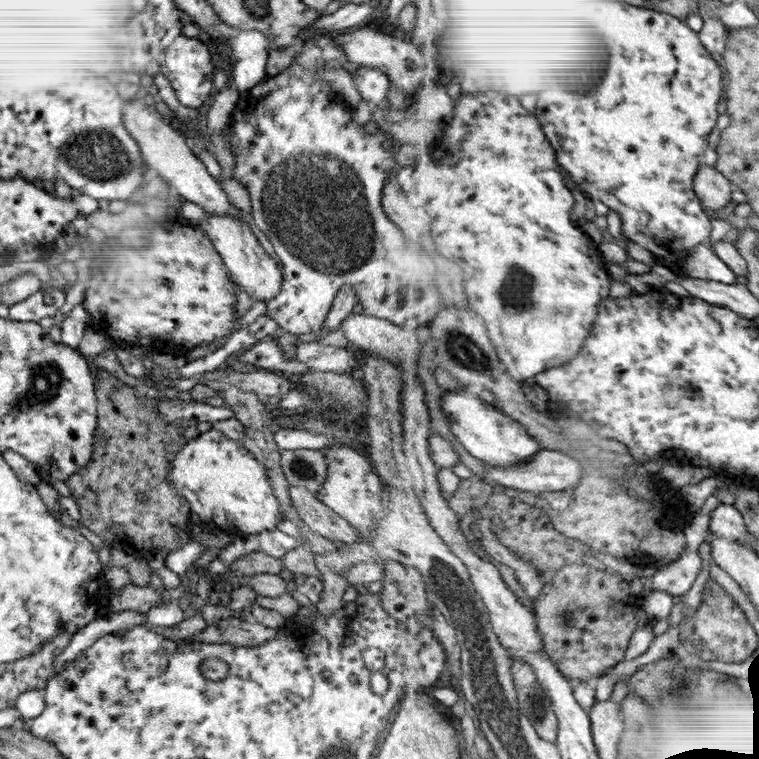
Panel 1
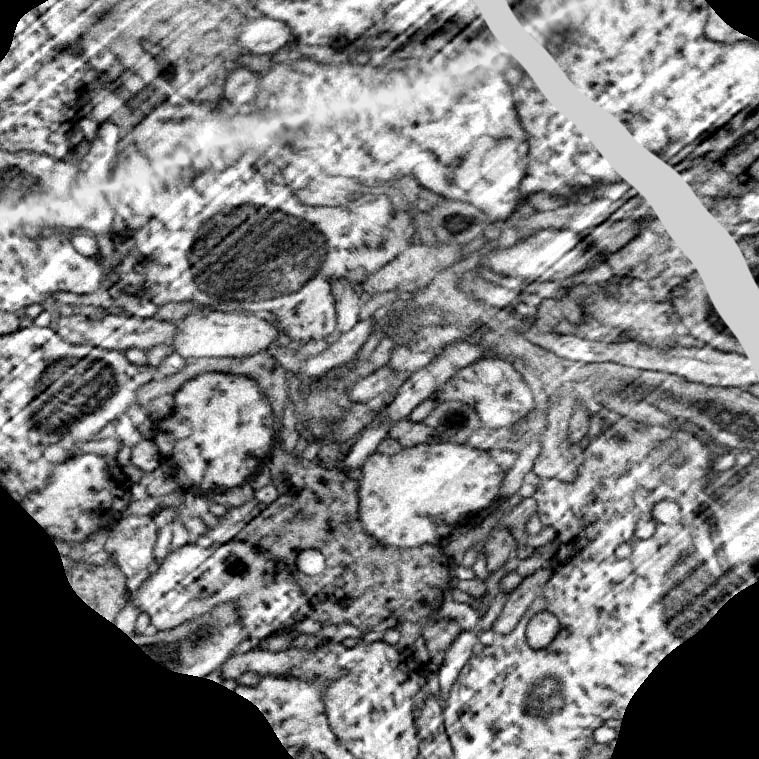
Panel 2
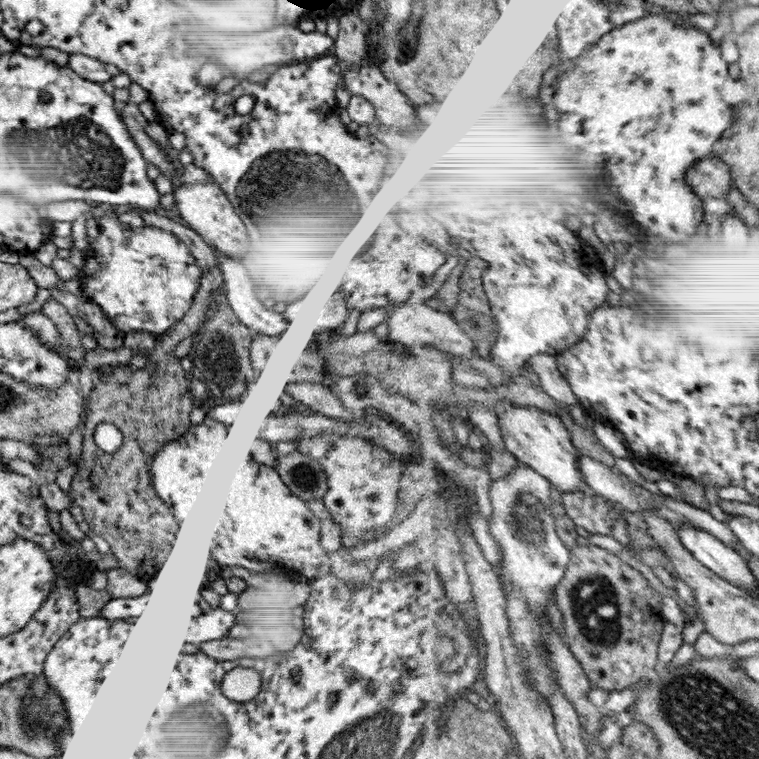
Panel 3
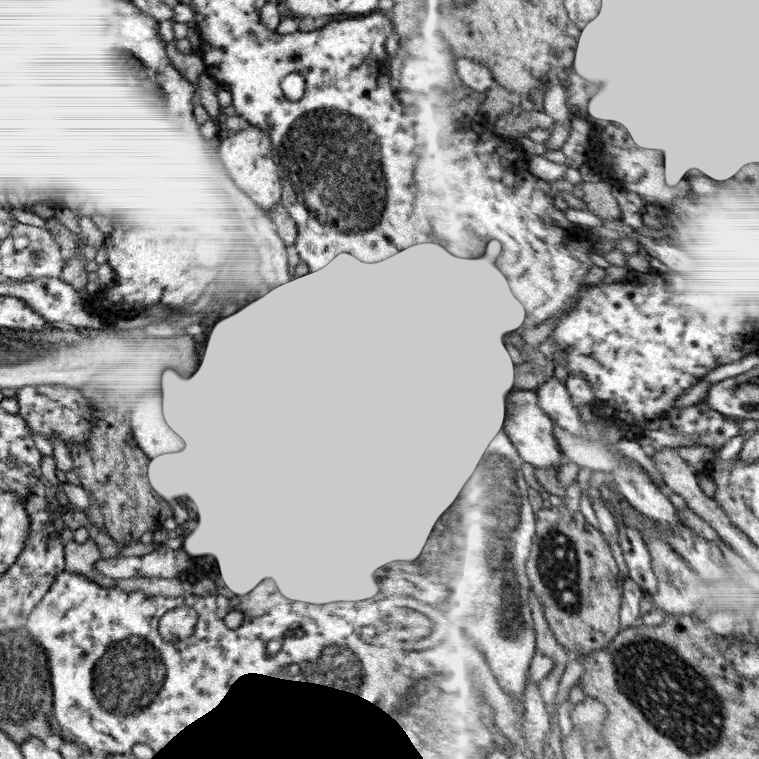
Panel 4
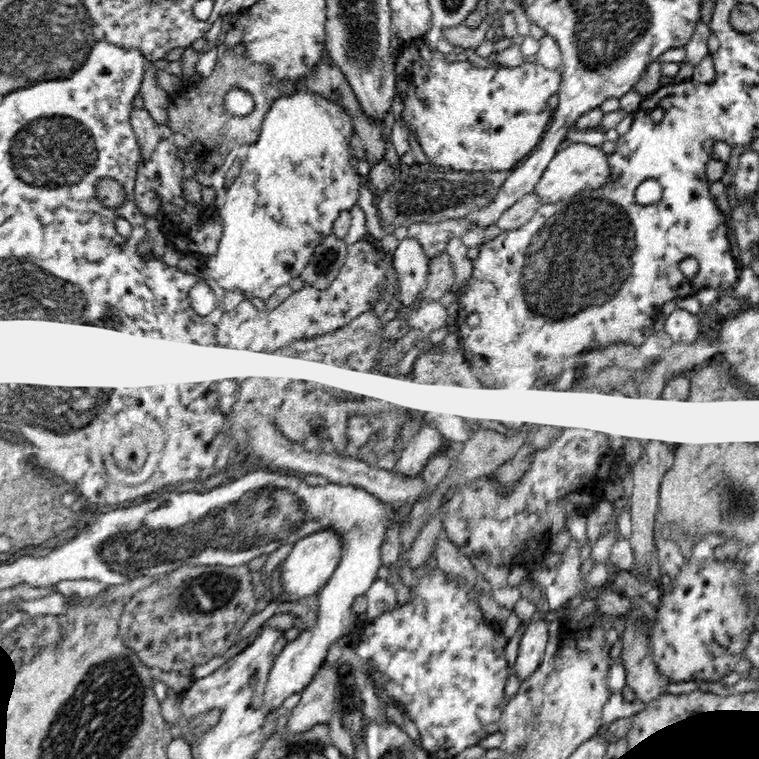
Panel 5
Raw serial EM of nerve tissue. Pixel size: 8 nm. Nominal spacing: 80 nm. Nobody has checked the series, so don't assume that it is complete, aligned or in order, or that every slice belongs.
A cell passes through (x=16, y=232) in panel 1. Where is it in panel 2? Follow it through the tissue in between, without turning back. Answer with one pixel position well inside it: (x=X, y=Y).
(x=89, y=492)

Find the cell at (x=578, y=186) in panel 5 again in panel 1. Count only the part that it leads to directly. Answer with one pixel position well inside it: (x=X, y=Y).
(x=250, y=268)

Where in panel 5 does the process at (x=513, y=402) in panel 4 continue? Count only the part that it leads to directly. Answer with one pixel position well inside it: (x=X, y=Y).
(x=308, y=568)

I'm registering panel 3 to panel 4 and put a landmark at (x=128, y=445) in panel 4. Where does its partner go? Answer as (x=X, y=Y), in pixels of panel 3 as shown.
(x=138, y=493)

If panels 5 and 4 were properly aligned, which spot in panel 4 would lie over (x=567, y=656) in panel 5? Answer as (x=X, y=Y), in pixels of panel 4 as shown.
(x=668, y=220)

